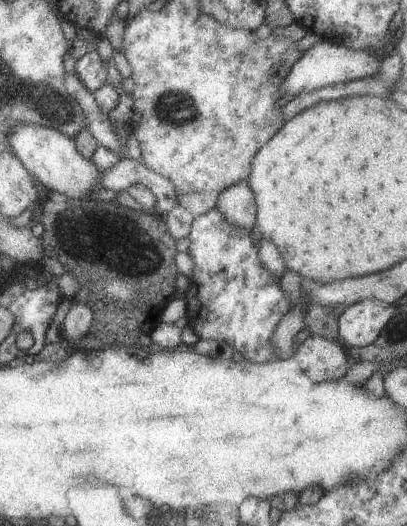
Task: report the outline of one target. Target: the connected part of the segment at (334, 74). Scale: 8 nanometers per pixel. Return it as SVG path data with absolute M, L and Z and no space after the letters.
M323 40L317 42L307 50L302 52L302 55L289 68L289 72L285 79L280 84L280 94L283 97L285 94L297 96L301 93L308 93L312 90L320 89L322 86L334 85L335 83L351 82L353 79L360 79L372 75L379 68L379 60L375 56L369 56L369 51L352 51L345 48L343 45L335 44Z

